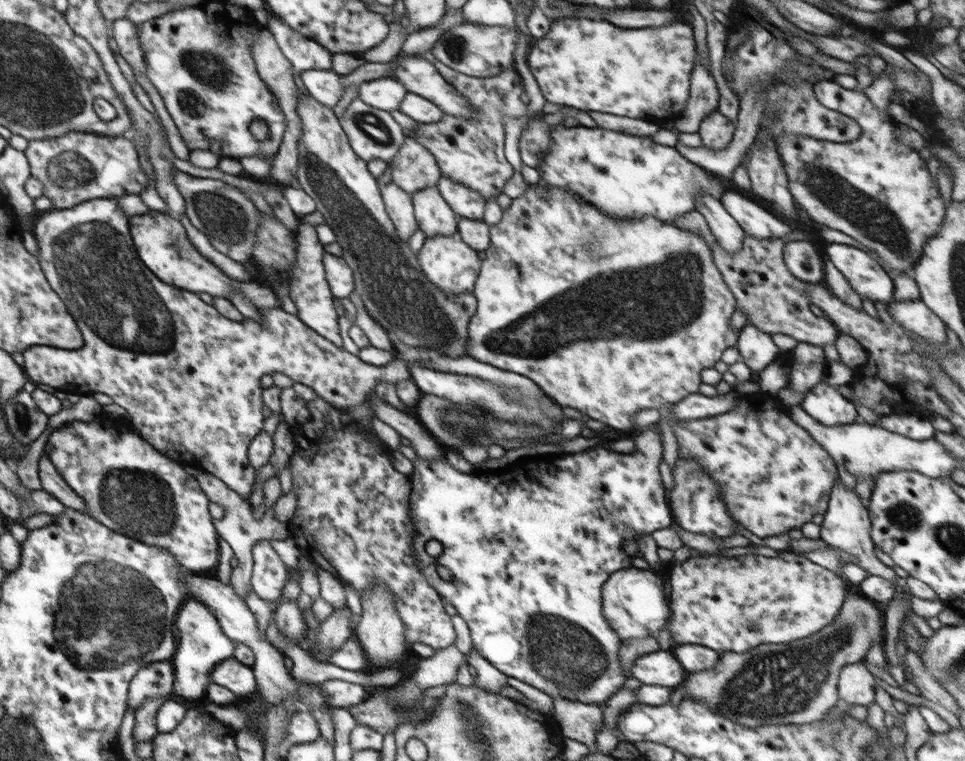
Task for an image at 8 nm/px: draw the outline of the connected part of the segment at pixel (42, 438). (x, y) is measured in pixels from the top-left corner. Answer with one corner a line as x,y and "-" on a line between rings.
54,428
45,429
44,432
28,446
26,456
13,466
22,486
27,490
42,490
42,482
40,481
38,472
39,460
52,431
54,431

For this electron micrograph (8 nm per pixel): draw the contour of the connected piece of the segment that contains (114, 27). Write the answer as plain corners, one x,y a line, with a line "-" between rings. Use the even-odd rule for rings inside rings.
122,18
109,25
110,36
118,43
122,58
132,67
134,73
146,73
146,60
144,60
144,51
142,51
140,37
136,31
137,24

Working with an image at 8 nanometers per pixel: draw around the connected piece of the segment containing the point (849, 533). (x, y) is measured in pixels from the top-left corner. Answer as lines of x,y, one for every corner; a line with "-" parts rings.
840,478
834,481
832,486
832,493
830,493
830,501
828,502
828,509
824,514
824,522
820,526
820,539
824,543
834,547
834,549
840,549
850,555
852,563
858,565
858,567
864,569
868,574
874,576
880,576
889,580
892,584
895,584
895,598
905,598
910,604
911,595
905,592
898,585
896,578
896,572
892,567
882,564
876,554
874,554
874,548
872,537
870,535
870,529
872,524
870,522
867,507
864,507
863,500
855,492
855,490
848,489
848,486
844,485

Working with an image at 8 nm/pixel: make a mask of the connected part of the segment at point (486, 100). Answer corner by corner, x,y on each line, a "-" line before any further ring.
434,59
432,64
448,85
468,99
475,110
475,115
472,115
471,119
465,119
443,113
439,121
417,122
415,131
410,131
406,136
428,149
436,159
441,174
467,186
470,190
475,190
486,200
497,198
514,171
504,153
505,133
502,118
523,117
526,113
527,104
520,99
522,92
525,91
523,80
515,69
500,72
497,76
480,78
457,72
439,60

